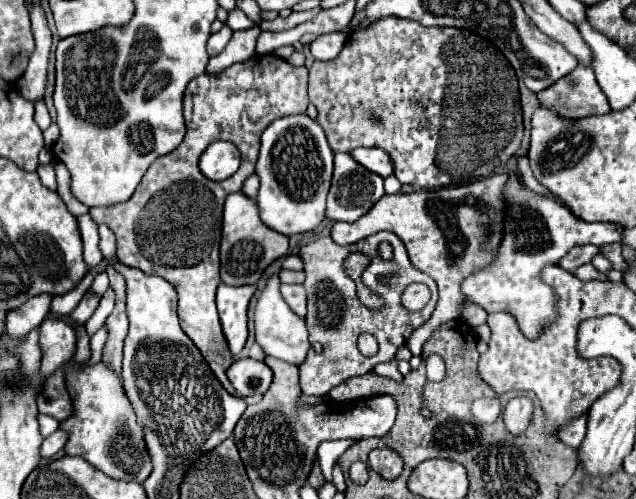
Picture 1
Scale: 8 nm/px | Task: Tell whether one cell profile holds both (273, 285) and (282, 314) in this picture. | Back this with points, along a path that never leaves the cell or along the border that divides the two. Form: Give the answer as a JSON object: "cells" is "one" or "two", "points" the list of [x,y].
{"cells":"one","points":[[274,300]]}

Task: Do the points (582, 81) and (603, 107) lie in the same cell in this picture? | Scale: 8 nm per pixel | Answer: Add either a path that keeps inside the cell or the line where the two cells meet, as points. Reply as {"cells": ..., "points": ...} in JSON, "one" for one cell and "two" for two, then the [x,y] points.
{"cells":"one","points":[[594,102]]}

